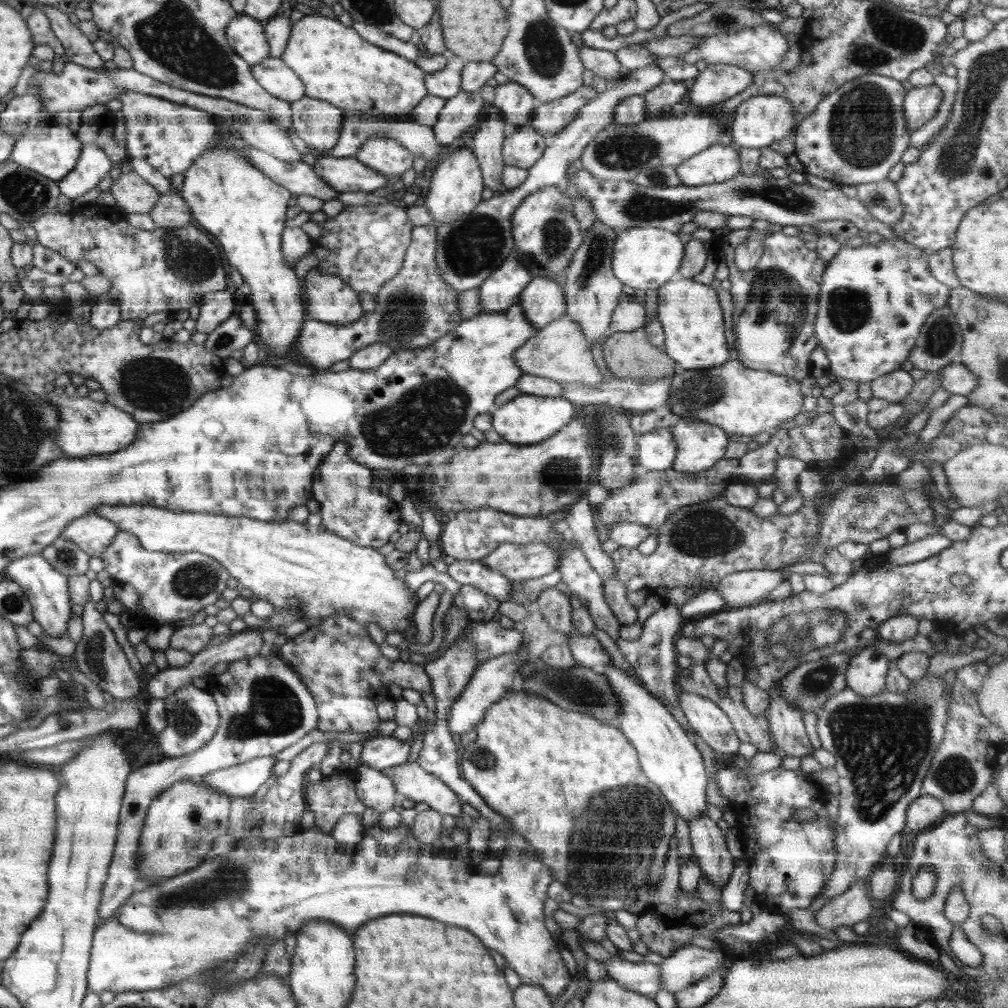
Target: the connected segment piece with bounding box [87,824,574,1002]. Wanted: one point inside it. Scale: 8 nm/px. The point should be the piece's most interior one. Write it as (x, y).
(263, 888)

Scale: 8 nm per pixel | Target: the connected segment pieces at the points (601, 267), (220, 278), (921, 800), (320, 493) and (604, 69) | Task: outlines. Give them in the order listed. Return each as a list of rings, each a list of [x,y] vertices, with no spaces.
[[[596,220],[590,230],[582,231],[584,240],[580,248],[572,256],[572,262],[563,277],[565,294],[565,316],[578,324],[590,350],[595,344],[603,344],[608,338],[611,317],[618,307],[622,293],[626,291],[620,280],[614,277],[612,271],[612,253],[614,241],[618,237],[620,228],[608,228],[600,220]]]
[[[89,207],[83,212],[48,213],[32,222],[37,233],[37,242],[56,250],[68,261],[75,263],[81,259],[92,262],[100,274],[111,282],[112,289],[106,298],[116,304],[121,311],[121,321],[138,321],[142,323],[152,314],[160,312],[175,313],[180,310],[201,306],[203,297],[209,293],[232,288],[229,282],[229,268],[224,261],[221,244],[212,233],[191,222],[181,227],[155,227],[153,230],[141,230],[127,220],[112,222],[102,218],[102,214],[92,214]]]
[[[920,795],[907,806],[905,826],[918,834],[945,815],[944,805],[939,798]]]
[[[336,443],[316,468],[312,498],[320,504],[321,523],[325,530],[360,547],[378,550],[390,542],[390,536],[398,530],[402,519],[399,505],[388,494],[372,487],[372,480],[372,469],[352,460],[347,444]]]
[[[583,43],[580,48],[578,47],[578,53],[580,53],[585,69],[604,78],[604,80],[616,80],[624,72],[622,63],[611,51],[594,49]]]

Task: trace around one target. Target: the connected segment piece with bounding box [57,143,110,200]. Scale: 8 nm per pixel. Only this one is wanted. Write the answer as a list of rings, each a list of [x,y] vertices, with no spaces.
[[[84,143],[83,154],[70,174],[57,181],[60,194],[72,200],[88,192],[110,170],[110,158],[103,148],[94,143]]]

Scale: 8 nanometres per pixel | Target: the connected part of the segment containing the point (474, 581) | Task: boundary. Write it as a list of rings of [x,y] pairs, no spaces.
[[[454,560],[448,573],[452,580],[460,584],[470,584],[494,596],[499,603],[512,602],[510,594],[514,581],[500,571],[492,571],[482,560]]]

